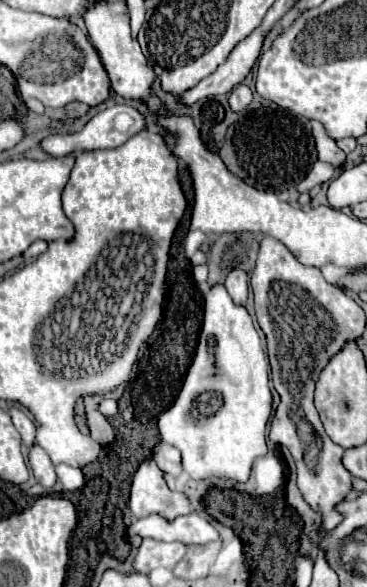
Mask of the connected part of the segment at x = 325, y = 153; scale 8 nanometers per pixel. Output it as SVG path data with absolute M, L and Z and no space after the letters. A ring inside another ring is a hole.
M311 121L313 125L313 137L315 137L315 143L317 143L317 151L319 151L319 159L321 161L327 161L331 163L333 167L341 167L345 163L345 153L337 147L337 143L325 133L323 125L319 121Z

